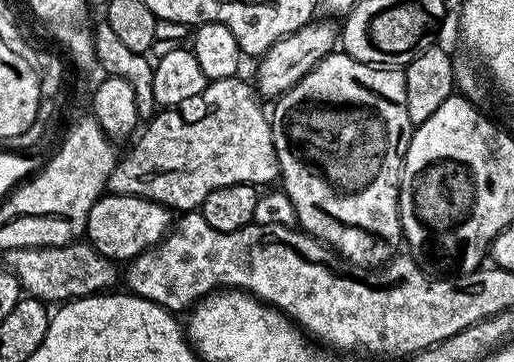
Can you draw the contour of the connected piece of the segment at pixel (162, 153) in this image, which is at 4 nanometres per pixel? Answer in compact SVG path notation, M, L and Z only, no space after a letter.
M234 75L212 80L207 83L205 90L201 90L201 94L196 94L194 98L156 111L155 115L146 121L142 131L134 137L135 145L128 150L127 157L124 160L122 157L109 174L107 192L116 196L140 196L182 214L202 209L205 198L209 198L213 190L221 190L221 186L264 186L263 184L269 183L271 179L274 181L279 174L279 162L268 113L263 113L256 89L252 85L250 88L245 81L239 79L238 75Z

